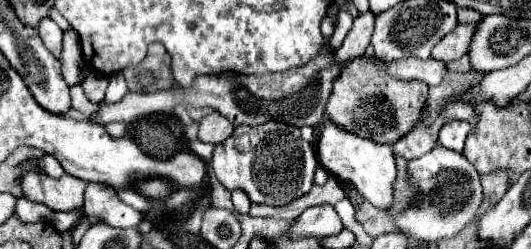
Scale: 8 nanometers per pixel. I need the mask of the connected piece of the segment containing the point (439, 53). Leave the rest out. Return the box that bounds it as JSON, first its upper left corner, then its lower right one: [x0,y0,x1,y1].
[433,24,475,64]

